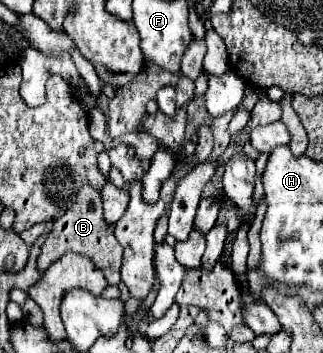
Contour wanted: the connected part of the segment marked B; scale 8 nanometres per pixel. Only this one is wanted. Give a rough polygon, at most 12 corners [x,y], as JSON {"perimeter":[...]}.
{"perimeter":[[82,185],[54,221],[38,271],[68,251],[120,283],[122,247],[100,191]]}

